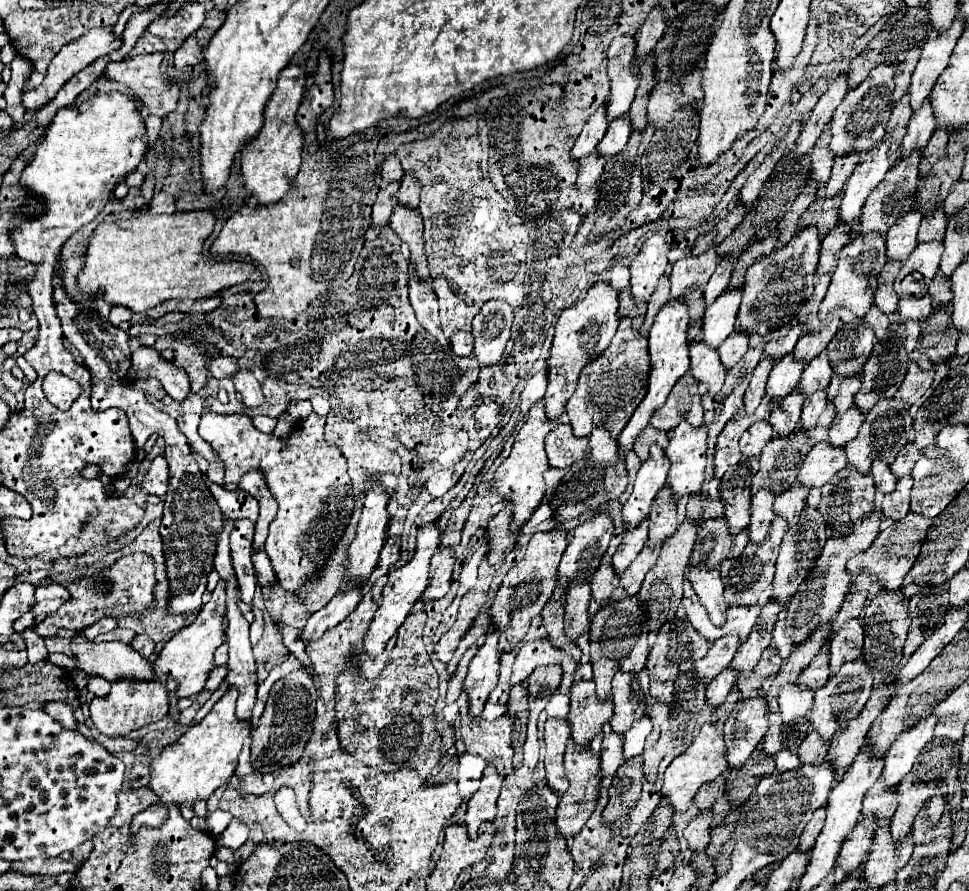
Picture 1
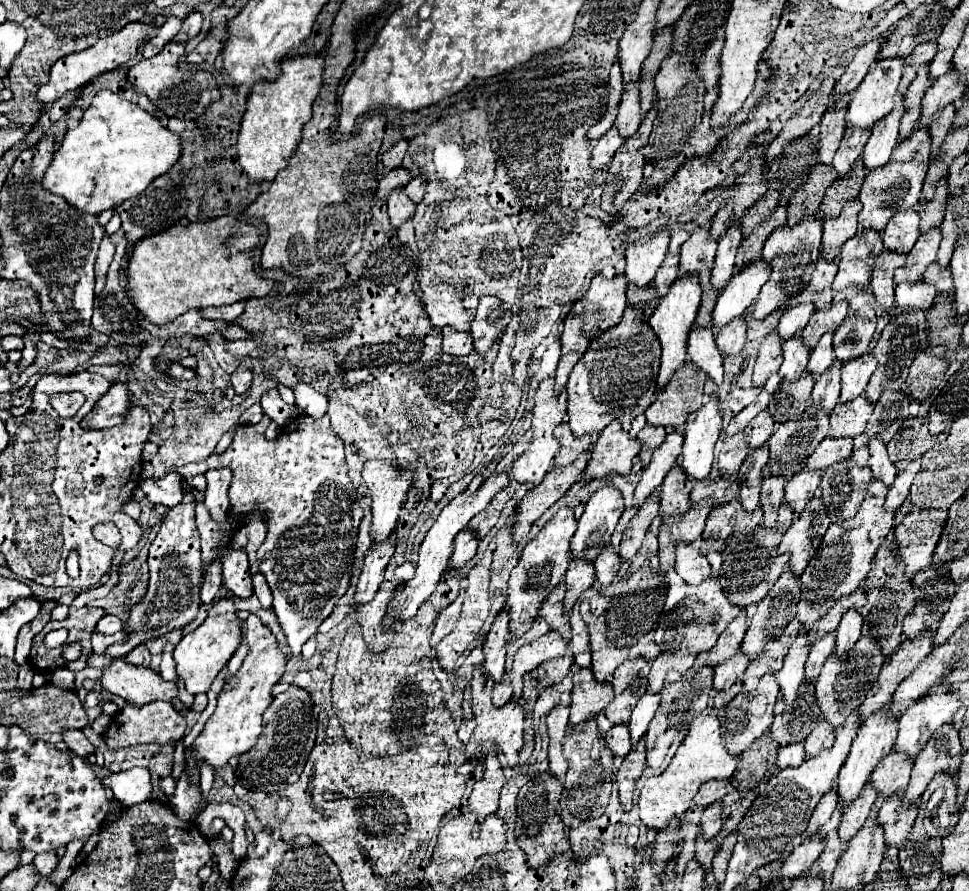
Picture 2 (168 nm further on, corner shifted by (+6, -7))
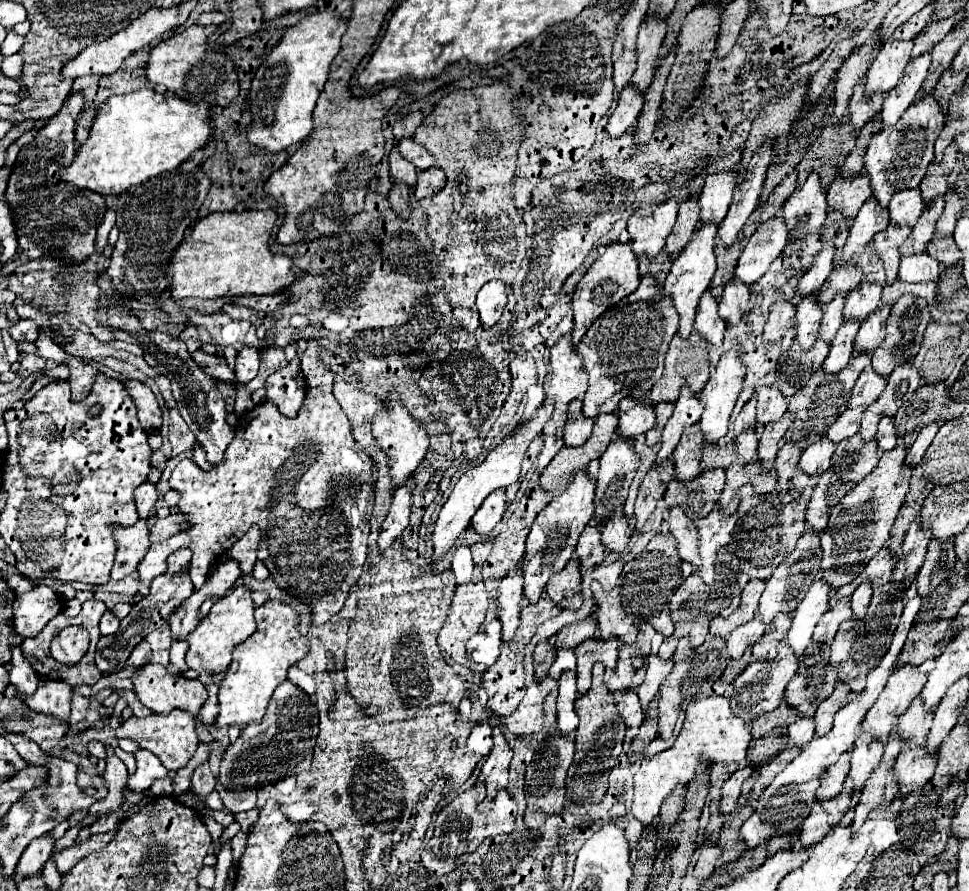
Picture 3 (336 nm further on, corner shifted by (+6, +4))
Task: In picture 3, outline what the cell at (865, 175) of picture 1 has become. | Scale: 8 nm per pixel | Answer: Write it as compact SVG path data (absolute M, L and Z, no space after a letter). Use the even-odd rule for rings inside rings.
M931 53L921 55L919 59L911 61L905 67L905 73L899 79L897 87L891 89L883 101L883 109L879 113L879 121L883 127L893 127L899 121L899 117L907 111L907 107L915 101L915 97L925 81L929 65L931 65Z

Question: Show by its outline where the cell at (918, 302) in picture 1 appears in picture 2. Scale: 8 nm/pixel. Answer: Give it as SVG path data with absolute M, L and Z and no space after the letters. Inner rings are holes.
M899 282L895 288L897 306L915 306L919 310L929 310L935 300L935 286L925 282Z

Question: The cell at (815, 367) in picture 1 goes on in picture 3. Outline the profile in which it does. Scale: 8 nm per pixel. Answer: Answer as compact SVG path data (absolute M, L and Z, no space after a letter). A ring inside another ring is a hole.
M837 295L823 311L823 319L821 319L821 329L819 329L819 339L831 343L831 339L835 337L835 331L839 329L839 325L843 323L843 299L845 295Z

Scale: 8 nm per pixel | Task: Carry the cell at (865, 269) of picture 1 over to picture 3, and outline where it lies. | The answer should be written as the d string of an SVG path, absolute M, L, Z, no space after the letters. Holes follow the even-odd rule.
M867 199L865 205L861 207L859 215L853 221L853 227L849 229L847 243L843 247L843 261L849 261L853 255L857 255L861 249L865 249L873 235L883 231L889 225L889 215L885 207L879 207L875 199Z

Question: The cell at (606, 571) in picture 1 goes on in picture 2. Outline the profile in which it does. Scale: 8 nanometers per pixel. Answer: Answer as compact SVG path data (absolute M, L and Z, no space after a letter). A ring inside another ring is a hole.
M603 548L601 554L595 558L593 566L595 566L595 572L597 572L597 580L601 582L599 592L603 592L613 582L613 578L617 576L619 566L621 566L621 558L613 548Z

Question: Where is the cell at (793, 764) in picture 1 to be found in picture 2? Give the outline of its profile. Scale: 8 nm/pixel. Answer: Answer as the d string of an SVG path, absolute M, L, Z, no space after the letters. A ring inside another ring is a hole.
M791 742L791 744L779 748L779 756L777 756L777 766L779 768L799 766L803 760L805 760L805 750L803 750L801 742Z

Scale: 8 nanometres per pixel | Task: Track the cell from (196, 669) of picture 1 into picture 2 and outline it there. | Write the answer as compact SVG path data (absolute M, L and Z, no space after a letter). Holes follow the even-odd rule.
M221 598L213 604L207 620L175 646L175 662L177 662L177 674L185 680L187 692L199 694L207 692L211 682L217 678L217 674L223 670L223 666L229 662L229 658L235 654L237 646L241 644L241 620L237 616L237 608L233 600Z

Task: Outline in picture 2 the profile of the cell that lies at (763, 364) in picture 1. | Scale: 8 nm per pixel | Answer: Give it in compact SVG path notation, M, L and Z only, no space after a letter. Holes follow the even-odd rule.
M771 332L765 336L765 340L759 346L757 362L755 362L755 372L753 372L753 384L763 386L771 374L775 374L783 362L783 350L781 350L783 340Z

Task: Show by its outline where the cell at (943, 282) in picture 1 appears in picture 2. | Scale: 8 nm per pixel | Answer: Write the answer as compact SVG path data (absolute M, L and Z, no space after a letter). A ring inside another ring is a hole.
M933 262L925 274L923 274L925 282L935 286L941 292L947 292L949 288L953 288L953 278L951 278L951 268L949 266L939 266L937 262Z

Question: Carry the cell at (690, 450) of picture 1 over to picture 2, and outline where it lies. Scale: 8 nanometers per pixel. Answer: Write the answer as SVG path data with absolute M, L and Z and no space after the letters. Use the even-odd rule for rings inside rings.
M715 392L699 410L691 412L685 426L683 452L677 458L679 466L689 478L703 480L711 472L713 448L723 426L723 412L719 408L719 394Z

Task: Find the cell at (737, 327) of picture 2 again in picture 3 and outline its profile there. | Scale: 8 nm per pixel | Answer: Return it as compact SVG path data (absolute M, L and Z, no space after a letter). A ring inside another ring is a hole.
M731 279L719 300L719 315L727 325L737 325L749 303L749 287Z

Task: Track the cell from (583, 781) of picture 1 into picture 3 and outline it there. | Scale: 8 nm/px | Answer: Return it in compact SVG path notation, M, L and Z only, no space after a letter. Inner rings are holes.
M595 663L593 667L591 691L587 691L587 695L581 695L575 701L575 713L579 717L579 727L575 735L575 759L569 767L565 789L567 789L567 797L573 803L597 805L603 801L607 793L609 771L617 763L617 757L621 753L623 739L625 739L625 723L623 719L619 719L619 713L615 711L615 697L605 687L601 663Z

